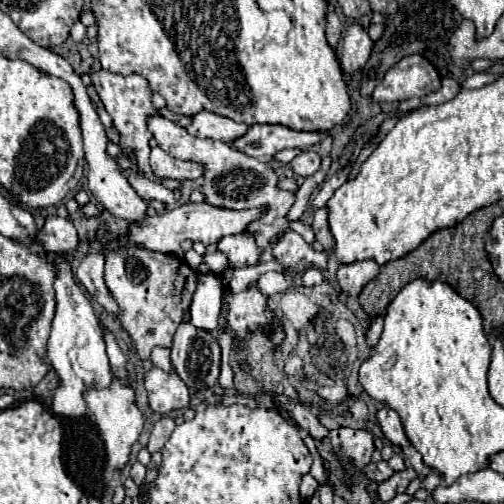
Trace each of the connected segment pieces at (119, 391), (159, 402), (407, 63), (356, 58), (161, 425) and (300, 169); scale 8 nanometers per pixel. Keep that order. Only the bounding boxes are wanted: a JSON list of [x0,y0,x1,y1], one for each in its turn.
[[86,379,144,469],[144,367,190,415],[372,55,440,103],[340,23,372,73],[148,417,176,453],[290,151,322,177]]

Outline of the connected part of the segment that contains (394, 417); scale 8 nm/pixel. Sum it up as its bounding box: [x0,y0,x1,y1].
[376,407,408,447]

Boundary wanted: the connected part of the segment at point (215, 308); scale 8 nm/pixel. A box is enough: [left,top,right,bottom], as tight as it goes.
[190,263,222,333]

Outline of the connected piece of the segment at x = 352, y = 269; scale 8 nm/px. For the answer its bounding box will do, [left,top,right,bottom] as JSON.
[336,259,380,297]

